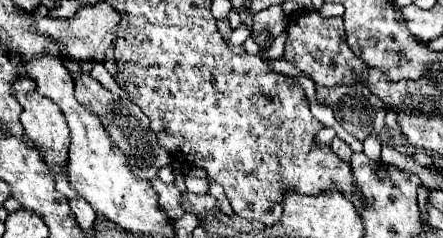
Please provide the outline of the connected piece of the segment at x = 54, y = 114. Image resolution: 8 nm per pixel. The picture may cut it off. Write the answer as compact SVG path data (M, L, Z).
M16 93L18 103L22 105L22 127L26 137L44 153L48 165L66 167L66 151L68 151L68 125L64 123L64 115L60 107L40 95L32 93Z

